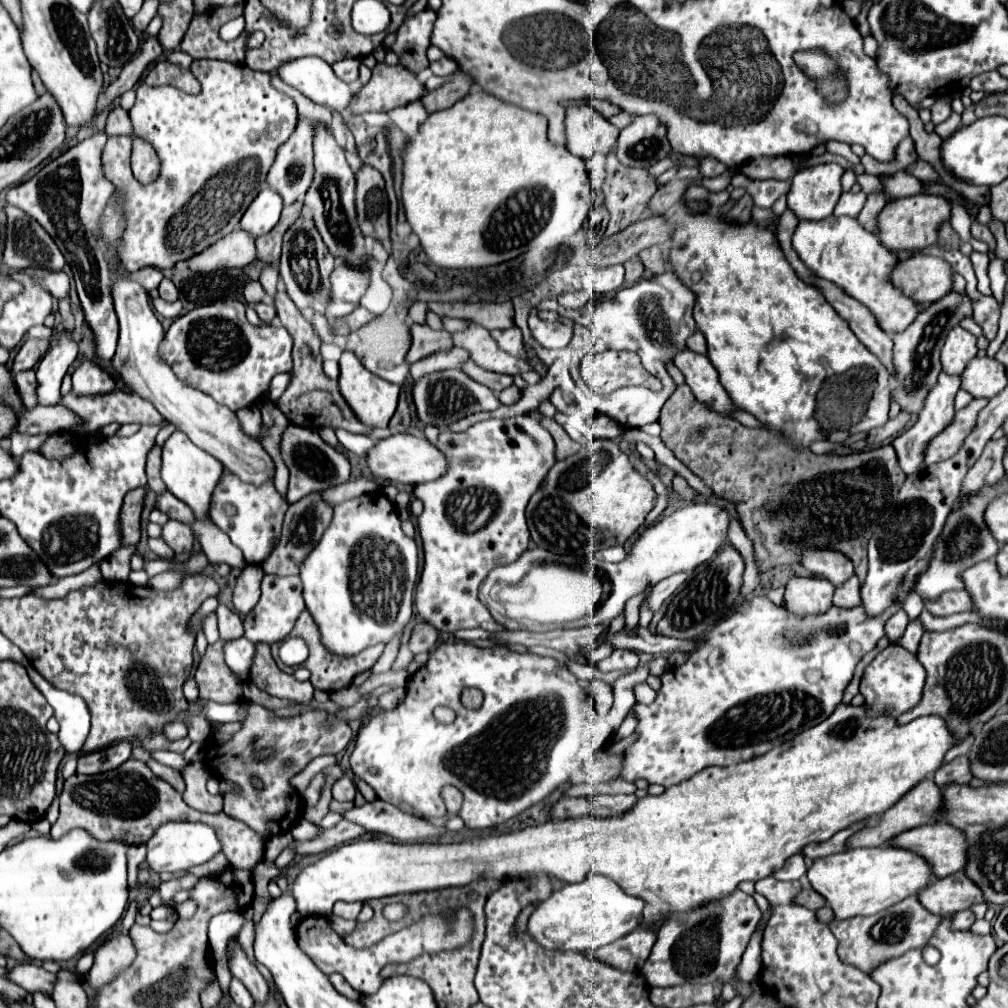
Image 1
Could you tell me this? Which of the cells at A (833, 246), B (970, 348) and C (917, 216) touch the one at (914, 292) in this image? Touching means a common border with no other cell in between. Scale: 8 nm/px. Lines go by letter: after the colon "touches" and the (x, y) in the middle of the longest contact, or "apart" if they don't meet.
A: touches (896, 287)
B: apart
C: touches (911, 252)

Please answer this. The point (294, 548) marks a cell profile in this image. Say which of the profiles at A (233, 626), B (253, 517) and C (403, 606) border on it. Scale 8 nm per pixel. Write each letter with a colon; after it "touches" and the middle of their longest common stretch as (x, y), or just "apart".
A: apart
B: touches (282, 521)
C: touches (318, 541)

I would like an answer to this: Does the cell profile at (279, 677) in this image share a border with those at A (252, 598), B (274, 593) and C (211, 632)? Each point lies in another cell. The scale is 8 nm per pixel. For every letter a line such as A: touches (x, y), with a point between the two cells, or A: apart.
A: apart
B: touches (263, 642)
C: apart

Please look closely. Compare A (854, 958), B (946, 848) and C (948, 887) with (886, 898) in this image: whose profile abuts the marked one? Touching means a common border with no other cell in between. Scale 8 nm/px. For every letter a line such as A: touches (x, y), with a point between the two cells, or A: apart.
A: touches (866, 915)
B: touches (917, 855)
C: touches (924, 887)

